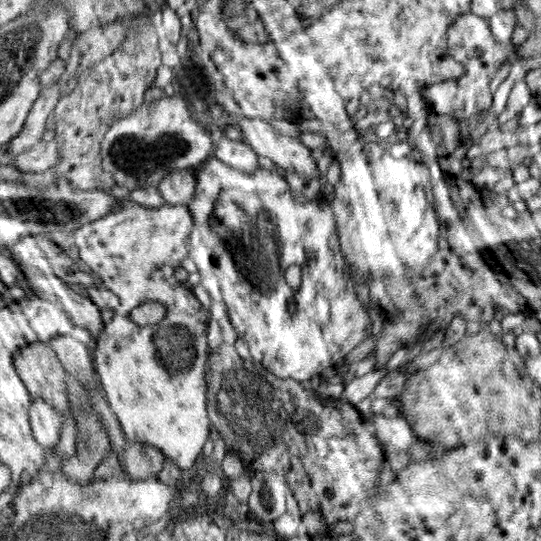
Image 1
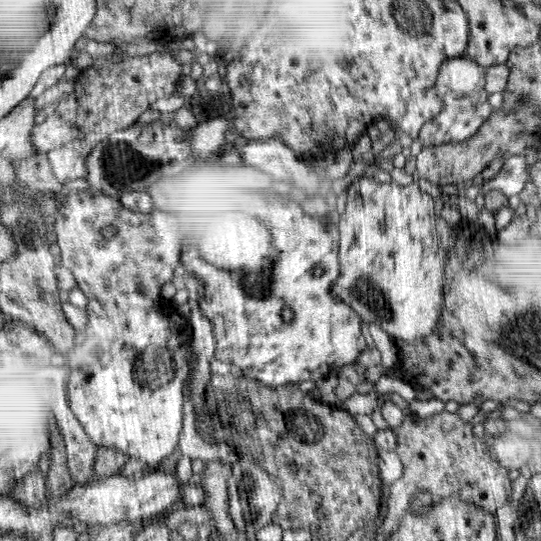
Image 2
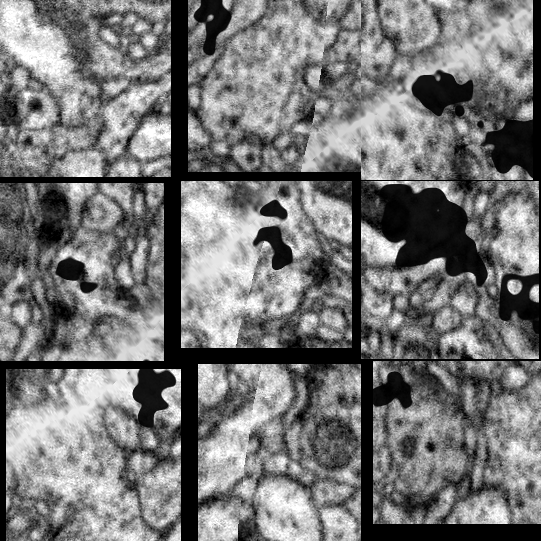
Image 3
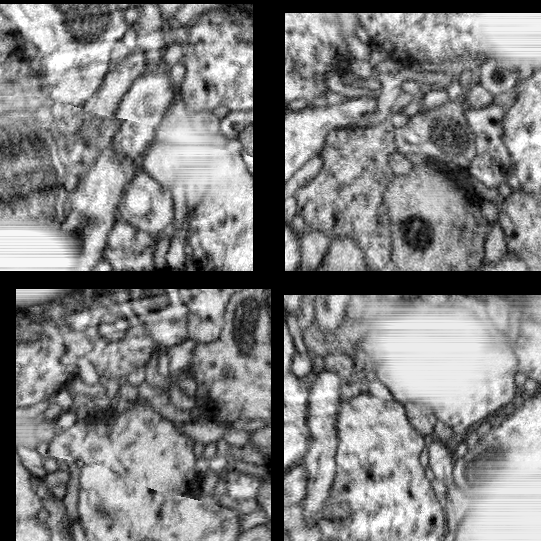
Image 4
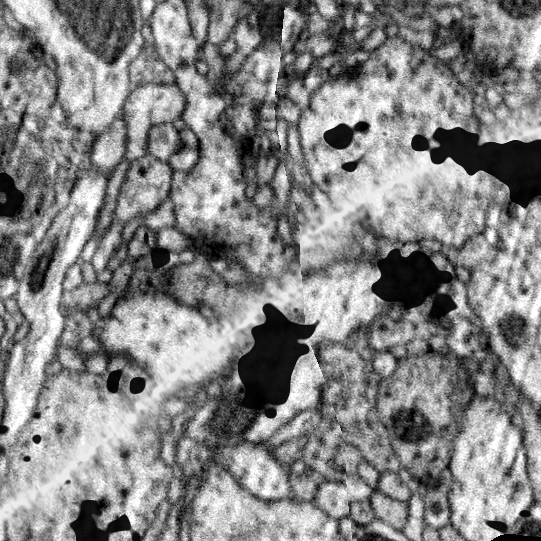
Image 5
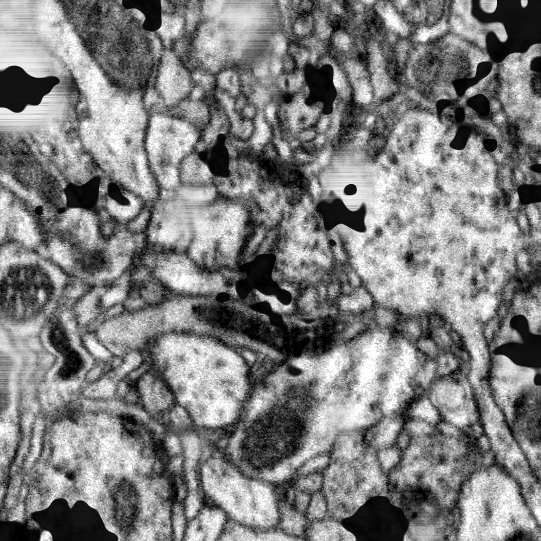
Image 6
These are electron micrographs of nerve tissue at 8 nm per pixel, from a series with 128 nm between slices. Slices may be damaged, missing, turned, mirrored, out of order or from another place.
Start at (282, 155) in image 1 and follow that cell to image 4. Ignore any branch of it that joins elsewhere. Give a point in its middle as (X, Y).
(149, 101)

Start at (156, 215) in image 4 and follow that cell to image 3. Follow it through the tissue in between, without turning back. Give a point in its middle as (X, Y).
(103, 213)

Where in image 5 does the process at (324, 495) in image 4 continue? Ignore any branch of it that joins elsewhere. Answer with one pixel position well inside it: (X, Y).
(40, 299)

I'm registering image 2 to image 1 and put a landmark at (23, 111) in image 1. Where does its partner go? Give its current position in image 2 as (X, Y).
(14, 99)

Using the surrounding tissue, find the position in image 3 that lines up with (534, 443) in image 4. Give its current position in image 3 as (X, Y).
(265, 398)

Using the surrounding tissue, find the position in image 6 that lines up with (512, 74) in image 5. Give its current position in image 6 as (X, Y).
(538, 149)

